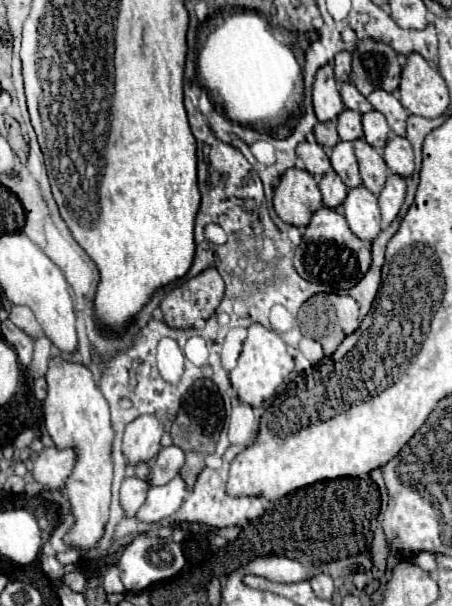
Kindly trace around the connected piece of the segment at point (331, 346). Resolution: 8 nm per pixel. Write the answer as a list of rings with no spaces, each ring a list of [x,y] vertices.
[[[316,293],[312,295],[298,311],[298,325],[300,331],[310,335],[312,339],[316,339],[318,343],[322,343],[324,353],[332,355],[336,351],[336,347],[344,341],[346,335],[354,333],[360,325],[358,319],[358,303],[356,299],[348,297],[348,295],[336,295],[336,293]]]

